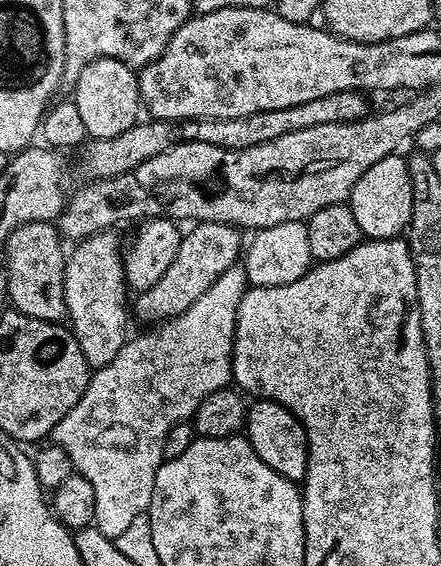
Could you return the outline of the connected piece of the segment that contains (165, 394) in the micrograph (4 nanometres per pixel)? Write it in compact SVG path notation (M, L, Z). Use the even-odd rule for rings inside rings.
M233 266L219 276L215 283L185 312L179 313L171 319L166 319L160 325L146 330L149 331L146 335L141 335L138 339L131 340L130 343L122 342L117 348L115 361L111 361L111 365L107 365L106 367L96 368L90 374L87 389L83 393L83 397L79 397L75 409L71 409L71 413L67 413L59 421L59 425L55 425L51 436L52 442L56 446L62 447L67 453L67 457L71 457L74 472L87 477L87 481L91 481L91 489L95 489L95 517L93 518L93 522L109 539L116 541L131 526L131 521L135 521L135 517L148 512L152 489L155 486L156 471L159 470L165 459L163 441L167 437L167 433L171 433L171 429L175 424L192 420L193 414L197 412L199 405L203 401L203 397L207 397L211 393L230 386L233 378L233 338L235 337L235 325L237 324L237 314L239 313L239 301L243 301L246 290L247 278L244 266Z

